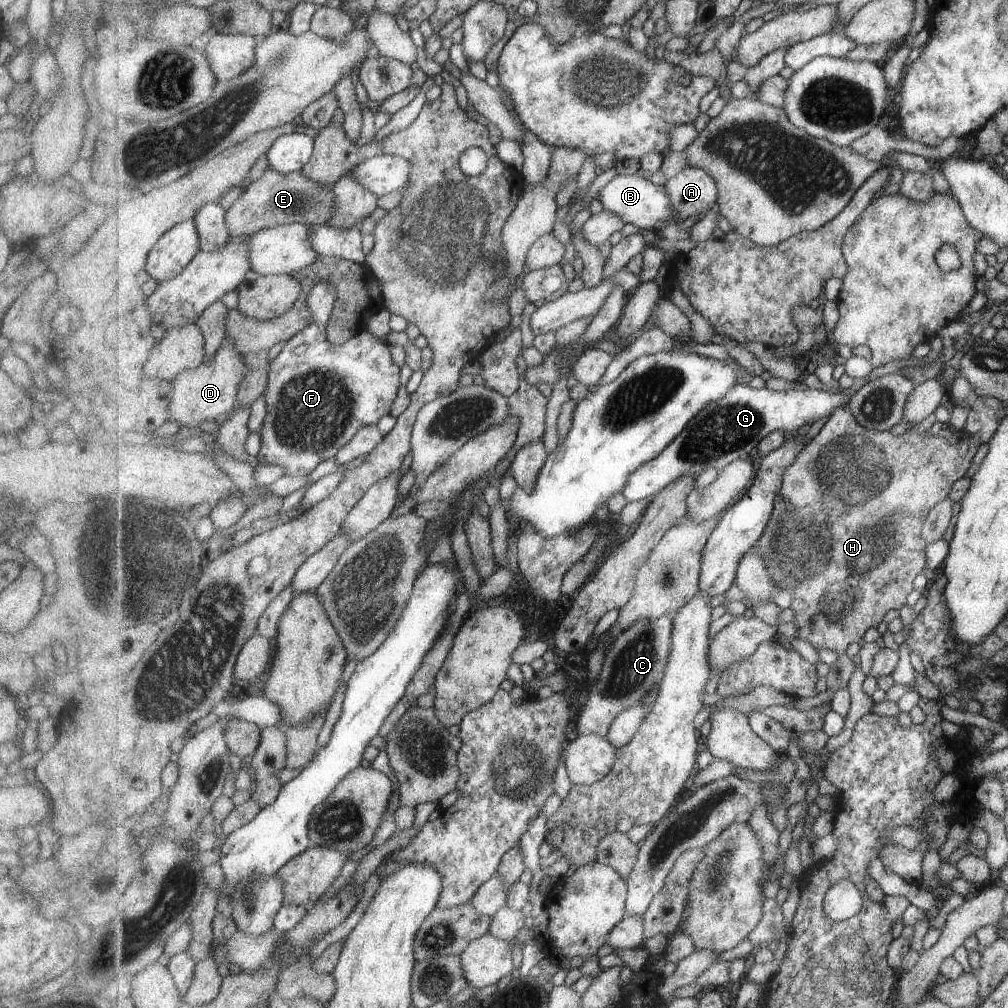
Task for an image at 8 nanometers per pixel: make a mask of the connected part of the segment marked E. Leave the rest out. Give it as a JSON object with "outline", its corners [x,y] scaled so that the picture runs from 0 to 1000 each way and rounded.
{"outline":[[[266,166],[259,177],[245,186],[235,201],[224,208],[224,220],[231,235],[247,236],[278,222],[324,223],[331,214],[331,205],[331,185],[305,178],[299,170],[280,173]]]}

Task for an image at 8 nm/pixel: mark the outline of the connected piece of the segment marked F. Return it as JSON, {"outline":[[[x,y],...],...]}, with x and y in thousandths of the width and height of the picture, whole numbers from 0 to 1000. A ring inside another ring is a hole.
{"outline":[[[317,279],[308,291],[305,303],[311,319],[292,335],[283,340],[280,348],[270,357],[266,370],[266,383],[262,392],[266,411],[258,428],[260,435],[256,456],[259,459],[279,462],[284,471],[303,473],[309,470],[318,458],[332,454],[360,423],[374,422],[374,419],[388,409],[394,395],[396,363],[388,355],[388,345],[382,334],[375,335],[368,329],[358,328],[340,342],[328,341],[324,337],[324,319],[334,298],[330,280]]]}

